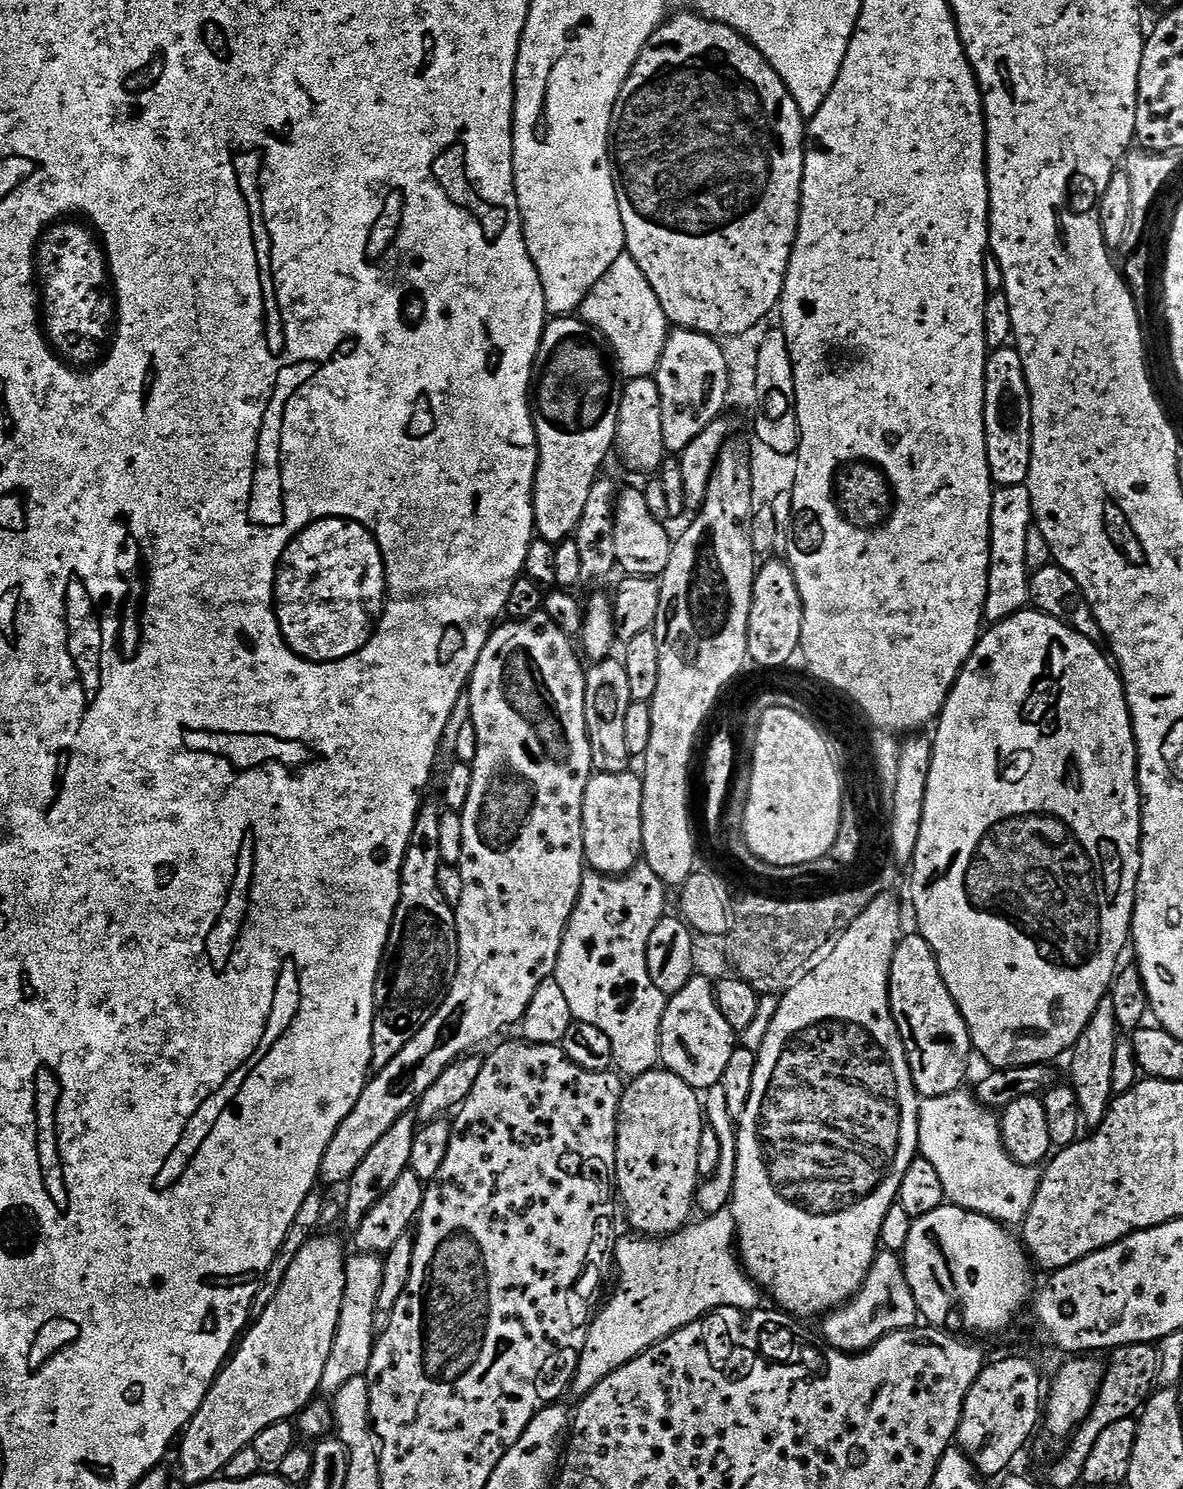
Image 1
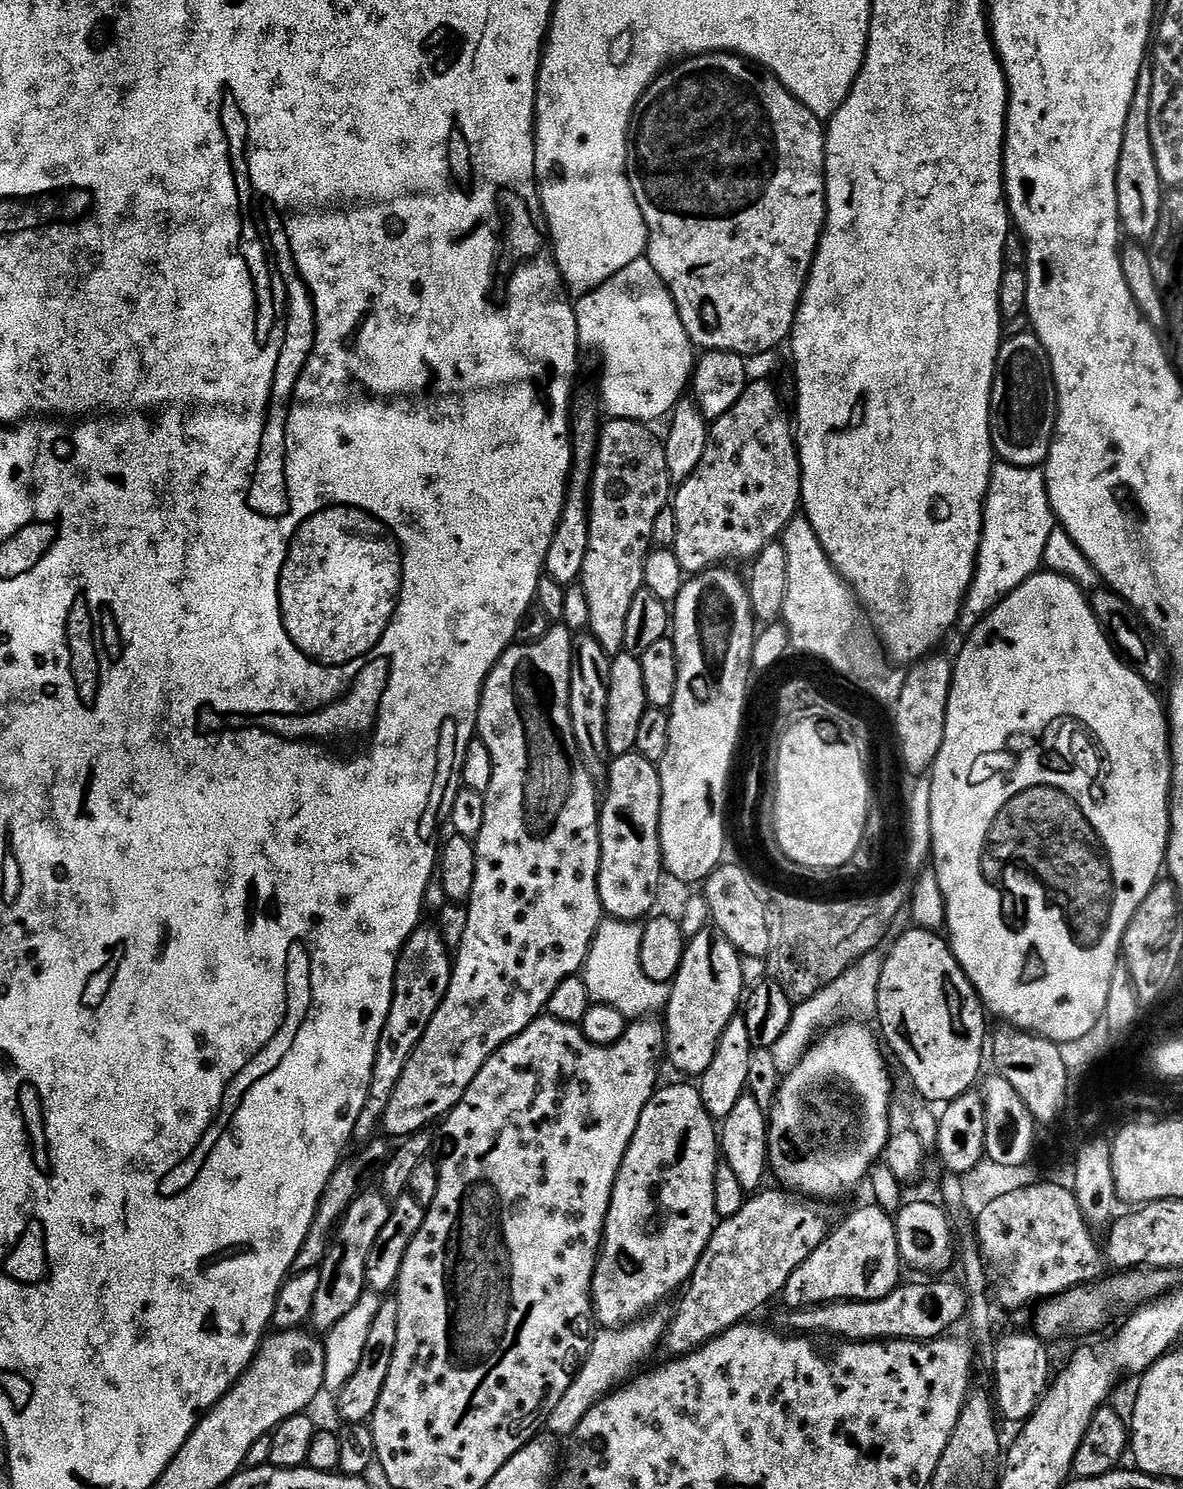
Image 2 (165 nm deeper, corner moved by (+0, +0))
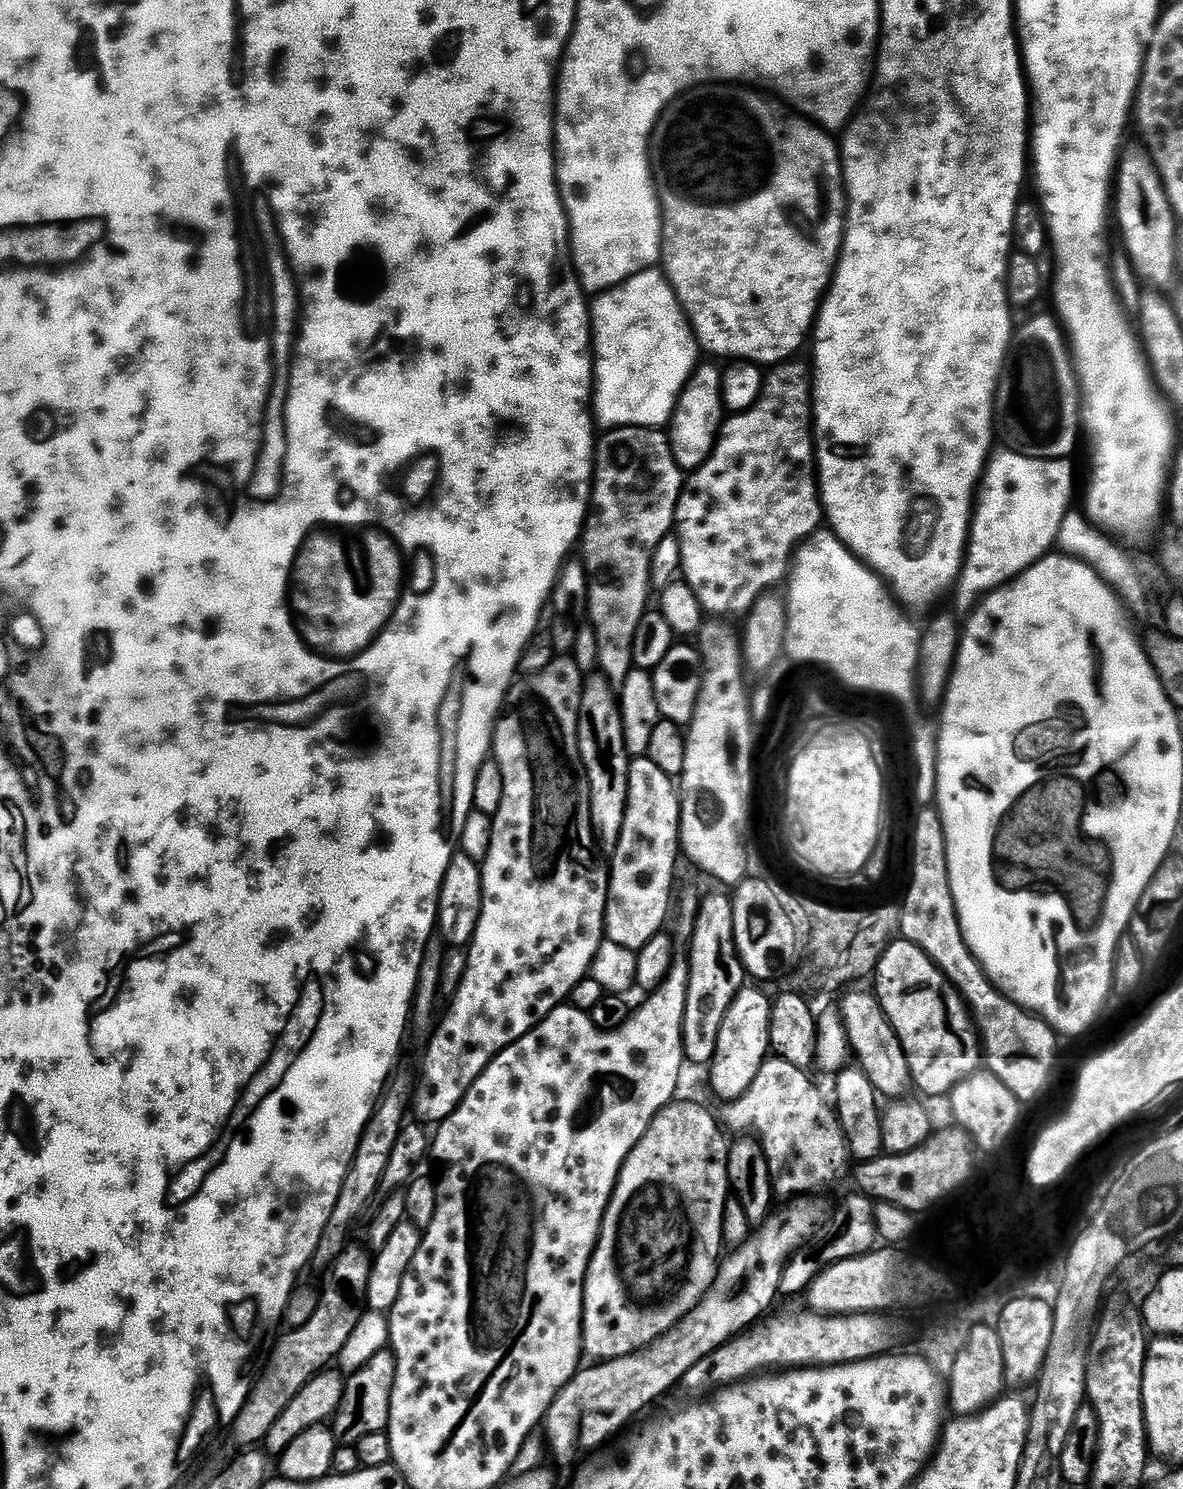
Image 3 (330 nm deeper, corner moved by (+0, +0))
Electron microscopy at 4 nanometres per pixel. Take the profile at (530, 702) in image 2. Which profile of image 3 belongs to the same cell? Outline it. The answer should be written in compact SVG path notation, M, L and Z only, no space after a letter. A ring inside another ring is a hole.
M552 658L541 672L533 676L517 679L508 690L508 698L500 713L500 719L496 721L496 731L492 734L492 752L496 765L502 770L502 786L504 797L502 806L498 806L496 815L492 817L492 837L490 838L490 850L482 861L482 886L484 897L482 898L482 910L476 923L476 932L472 936L471 944L467 945L468 968L464 971L462 982L458 986L455 996L451 997L448 1013L444 1021L435 1025L432 1036L428 1039L427 1048L423 1049L424 1069L418 1072L418 1083L414 1088L414 1116L417 1121L428 1126L439 1125L462 1102L462 1098L470 1090L486 1066L496 1055L509 1048L515 1040L522 1038L531 1028L535 1028L541 1020L550 1015L553 1010L561 1007L571 997L574 986L589 975L594 958L598 954L600 945L604 943L604 915L608 905L608 878L609 873L596 861L598 857L596 833L593 832L588 801L588 790L585 781L585 772L581 767L578 724L580 714L580 693L584 690L584 681L578 666L572 658Z

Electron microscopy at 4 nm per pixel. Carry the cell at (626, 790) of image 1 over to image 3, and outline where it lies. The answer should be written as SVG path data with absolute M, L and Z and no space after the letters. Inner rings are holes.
M647 758L633 759L629 766L628 801L625 804L625 818L622 822L621 836L618 838L616 852L610 856L612 868L610 864L610 875L608 878L608 905L606 906L606 914L604 915L604 934L607 940L614 942L618 946L626 946L633 950L639 950L646 946L646 942L650 942L650 938L661 935L661 933L665 931L666 925L670 920L670 909L674 899L674 888L672 892L672 871L676 868L676 855L679 857L681 852L680 793L677 785L674 783L673 777L662 774L662 770L658 770L658 766L654 766L654 762L650 762Z

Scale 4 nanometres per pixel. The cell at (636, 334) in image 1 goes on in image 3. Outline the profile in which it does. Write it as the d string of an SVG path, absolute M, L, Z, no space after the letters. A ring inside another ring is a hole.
M648 268L645 272L634 274L626 282L599 293L590 304L590 327L594 353L595 423L604 430L663 429L671 421L680 392L702 356L702 349L692 332L692 323L688 321L667 276L656 268Z

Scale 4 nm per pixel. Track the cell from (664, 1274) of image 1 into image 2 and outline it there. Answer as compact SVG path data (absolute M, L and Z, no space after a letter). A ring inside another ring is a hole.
M662 1310L655 1311L634 1324L624 1325L623 1328L600 1330L601 1333L595 1340L593 1338L585 1360L577 1369L577 1378L573 1379L561 1402L558 1402L558 1406L547 1415L546 1426L554 1436L570 1438L593 1405L603 1399L604 1395L611 1393L621 1383L620 1378L646 1359L659 1344L661 1347L667 1337L670 1323L669 1315L667 1317L663 1312Z

